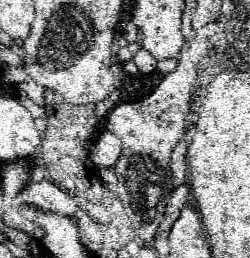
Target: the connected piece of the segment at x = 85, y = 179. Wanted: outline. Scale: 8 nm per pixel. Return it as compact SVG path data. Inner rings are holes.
M46 93L46 117L48 117L48 129L44 131L44 141L40 143L40 153L44 159L44 167L50 173L54 185L58 185L66 193L74 193L90 203L100 203L108 211L122 215L122 205L116 191L110 191L100 177L98 167L90 161L90 157L84 153L84 143L90 135L92 121L94 121L94 105L72 105L58 97L56 93Z

